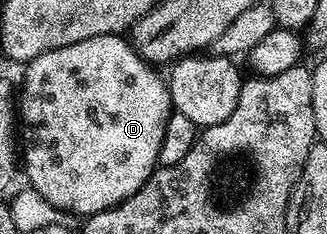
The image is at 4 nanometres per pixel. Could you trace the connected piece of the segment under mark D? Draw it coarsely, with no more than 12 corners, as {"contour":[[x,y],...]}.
{"contour":[[124,35],[23,68],[22,171],[97,215],[155,172],[172,94]]}

